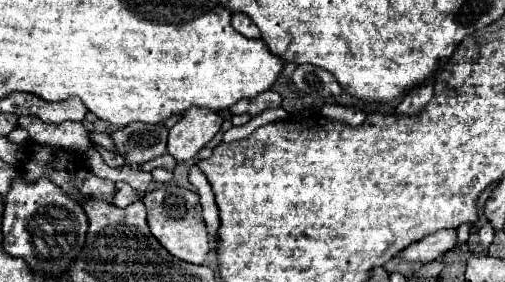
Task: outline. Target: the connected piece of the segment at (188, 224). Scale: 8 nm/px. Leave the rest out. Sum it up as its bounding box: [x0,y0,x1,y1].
[143,186,209,264]

